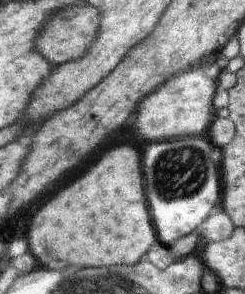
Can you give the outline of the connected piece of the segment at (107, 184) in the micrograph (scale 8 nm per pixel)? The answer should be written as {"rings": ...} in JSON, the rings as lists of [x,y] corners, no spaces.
{"rings":[[[133,145],[107,149],[95,165],[39,210],[31,226],[30,241],[31,252],[41,259],[40,263],[51,265],[57,259],[85,267],[133,265],[149,251],[157,237],[147,203],[141,203],[145,193],[139,159]]]}

